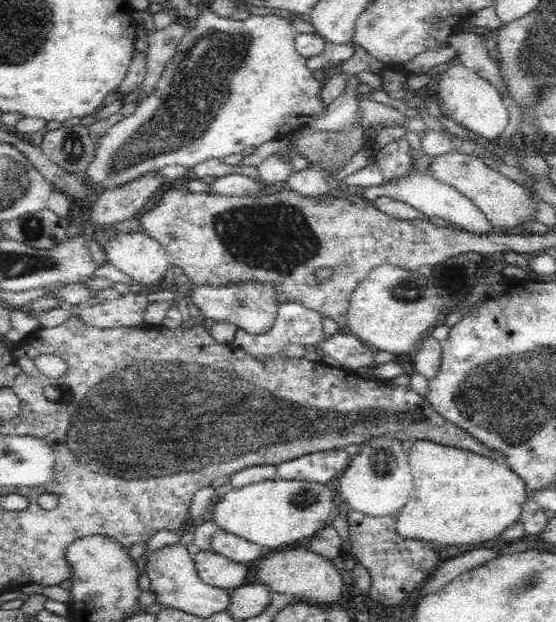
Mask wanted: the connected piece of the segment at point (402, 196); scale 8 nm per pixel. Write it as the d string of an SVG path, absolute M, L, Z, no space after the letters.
M415 171L409 177L401 179L399 183L385 183L383 187L355 187L351 193L353 195L360 195L367 201L375 201L377 197L381 196L389 196L407 202L407 204L421 212L425 212L428 216L441 217L447 223L454 225L457 230L472 233L477 237L498 231L491 223L491 220L481 212L481 208L477 207L473 201L461 194L455 187L441 183L430 173Z

